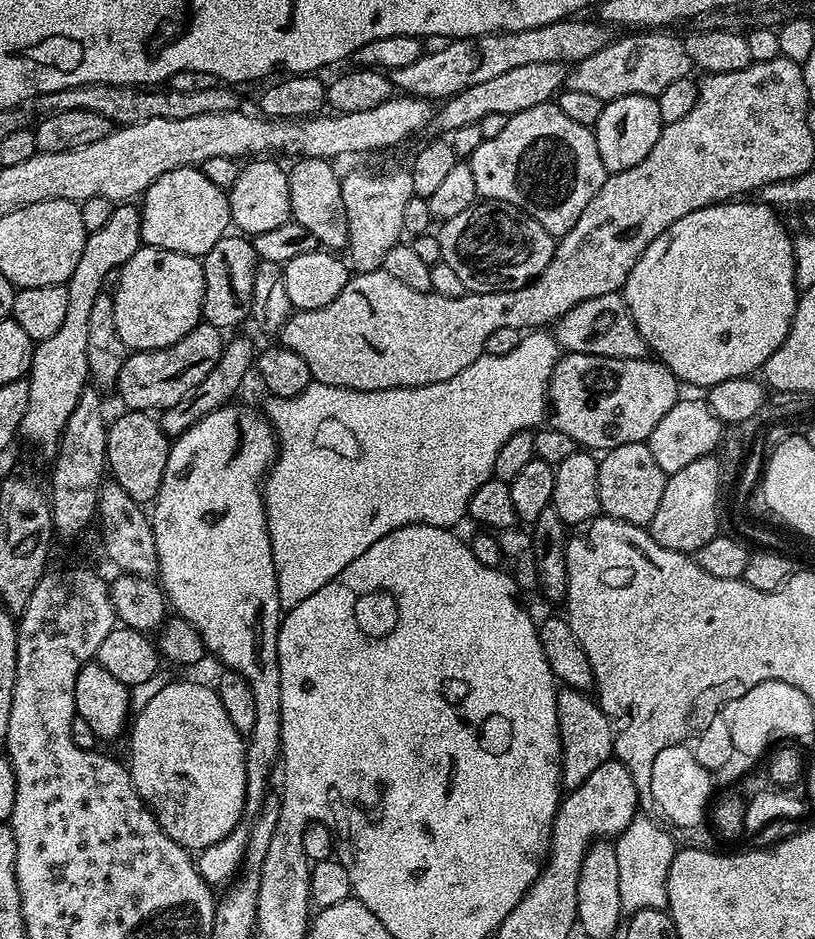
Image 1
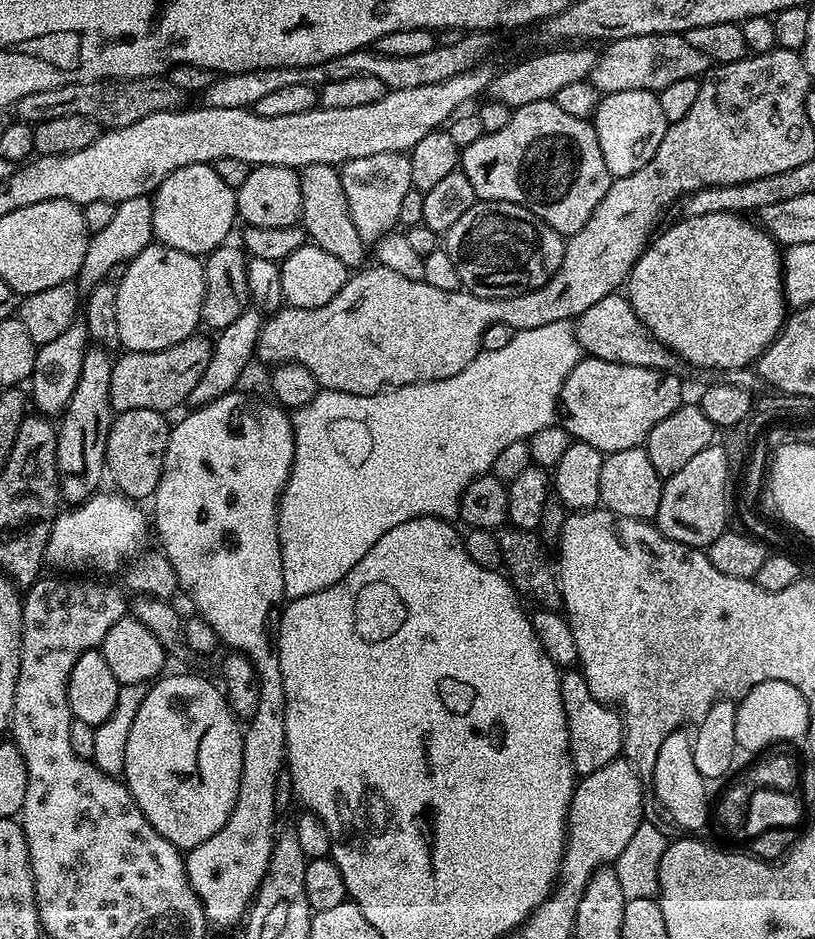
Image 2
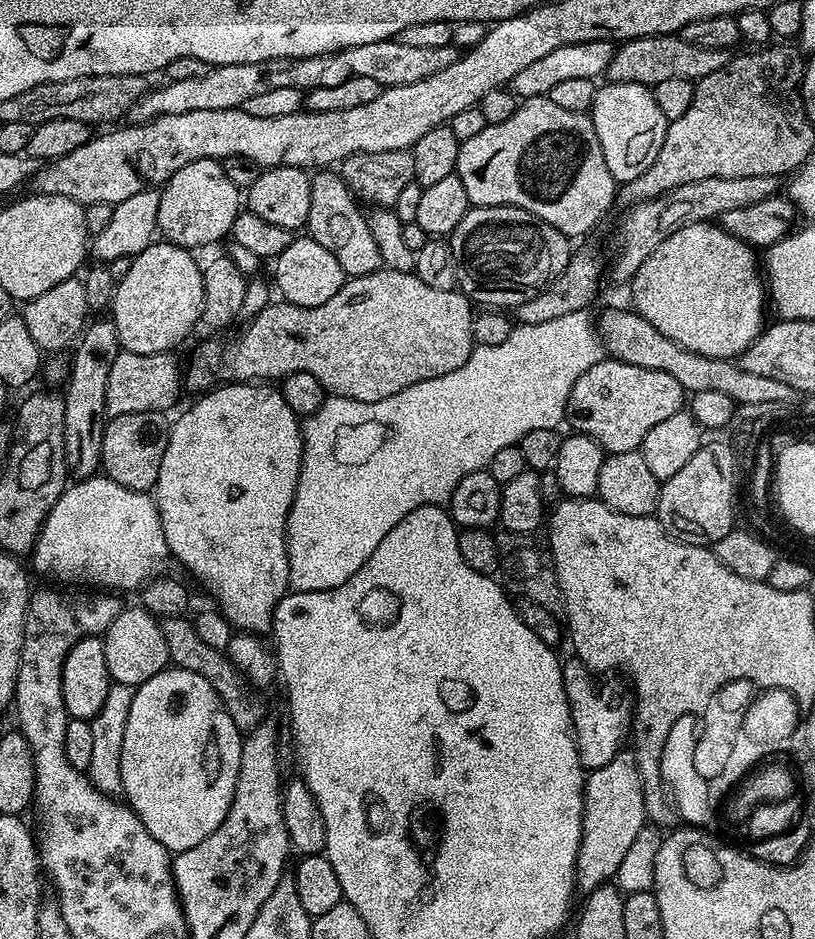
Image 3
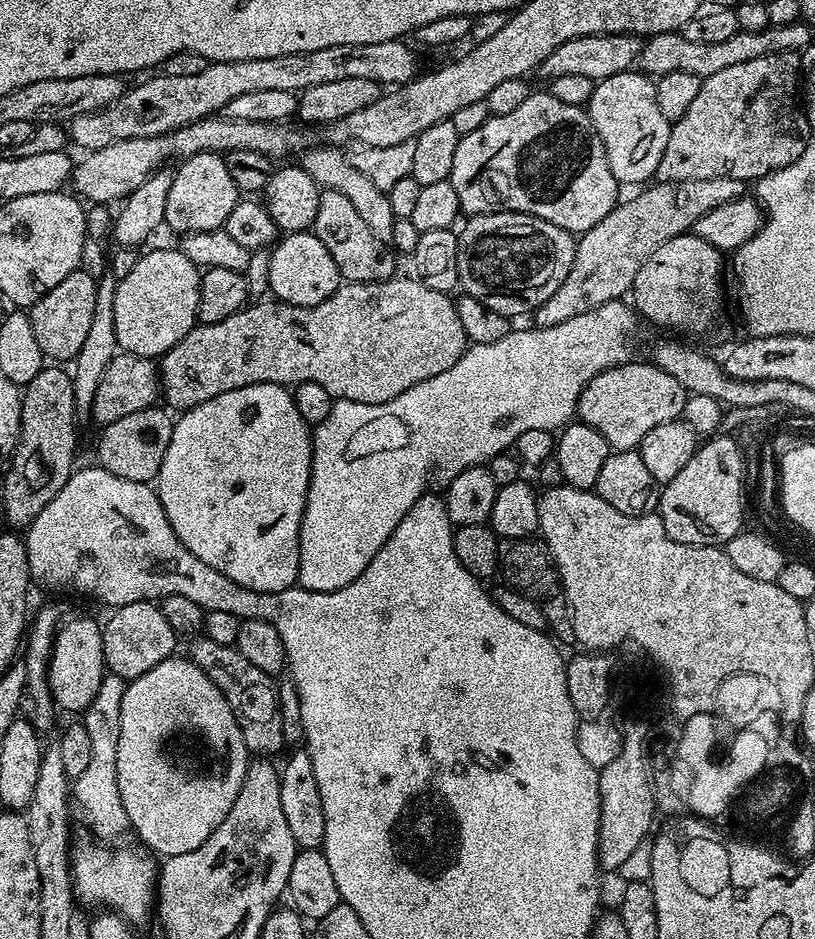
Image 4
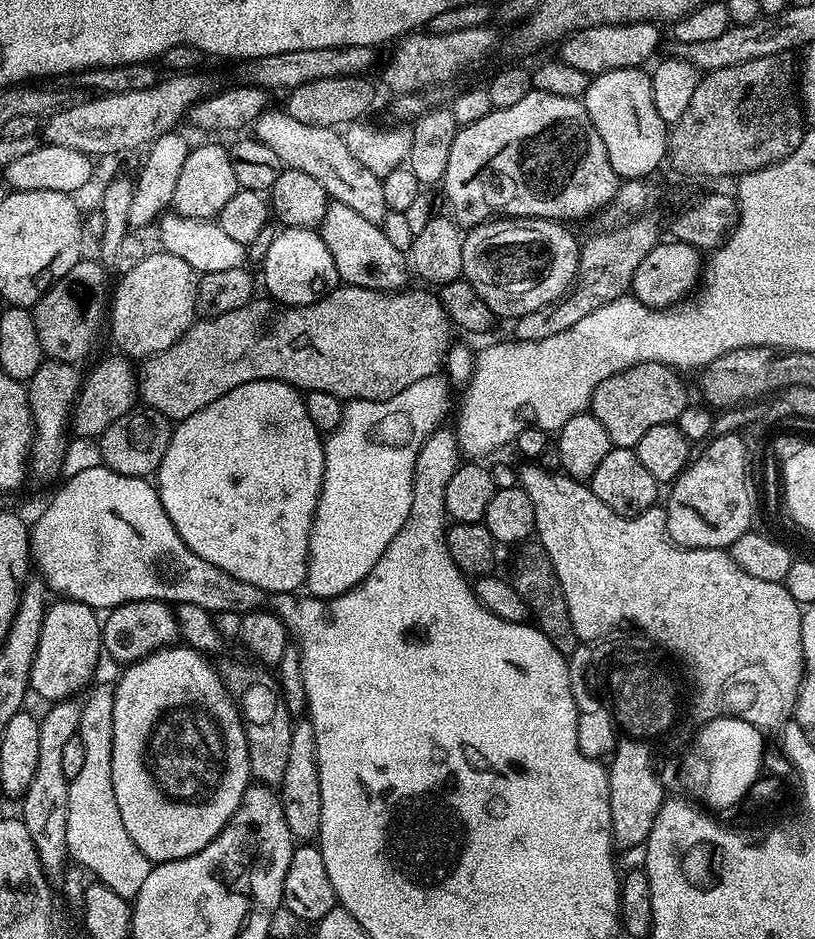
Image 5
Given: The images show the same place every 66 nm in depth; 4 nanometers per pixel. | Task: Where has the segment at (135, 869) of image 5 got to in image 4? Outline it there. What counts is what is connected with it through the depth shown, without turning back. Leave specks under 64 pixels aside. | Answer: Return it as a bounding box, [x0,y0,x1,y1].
[72,673,129,839]

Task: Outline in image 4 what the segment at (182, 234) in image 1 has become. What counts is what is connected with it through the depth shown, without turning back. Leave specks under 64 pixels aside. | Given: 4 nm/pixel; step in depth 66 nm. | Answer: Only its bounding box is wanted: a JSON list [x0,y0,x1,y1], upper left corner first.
[164,152,242,234]

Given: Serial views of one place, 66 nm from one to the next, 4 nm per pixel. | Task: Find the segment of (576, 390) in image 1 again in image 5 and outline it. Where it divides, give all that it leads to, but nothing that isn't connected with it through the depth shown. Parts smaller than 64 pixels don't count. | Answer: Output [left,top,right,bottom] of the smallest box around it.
[590,362,690,449]

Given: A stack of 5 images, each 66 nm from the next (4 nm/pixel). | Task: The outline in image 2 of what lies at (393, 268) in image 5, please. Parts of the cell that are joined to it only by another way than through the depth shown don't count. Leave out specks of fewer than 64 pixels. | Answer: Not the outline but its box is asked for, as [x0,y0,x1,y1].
[299,164,366,270]

